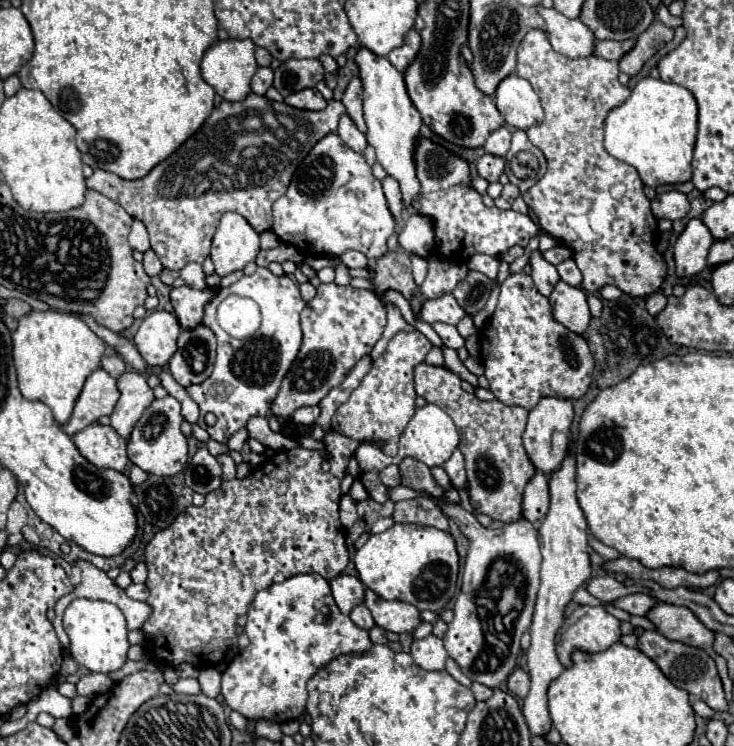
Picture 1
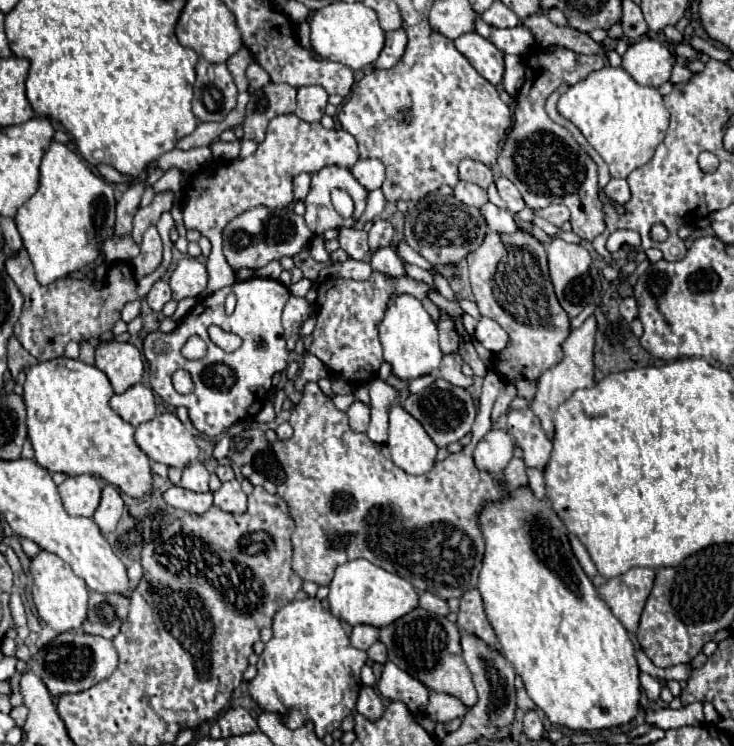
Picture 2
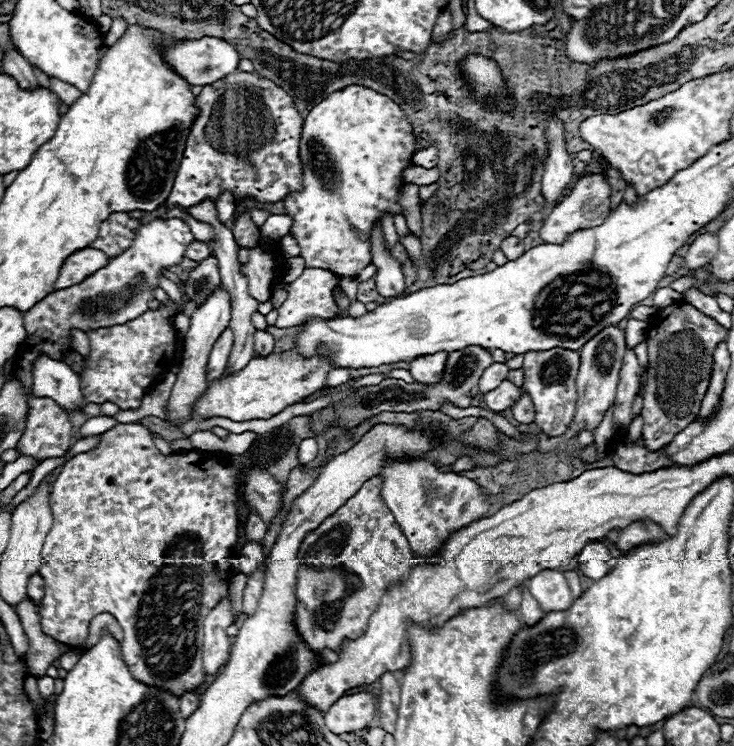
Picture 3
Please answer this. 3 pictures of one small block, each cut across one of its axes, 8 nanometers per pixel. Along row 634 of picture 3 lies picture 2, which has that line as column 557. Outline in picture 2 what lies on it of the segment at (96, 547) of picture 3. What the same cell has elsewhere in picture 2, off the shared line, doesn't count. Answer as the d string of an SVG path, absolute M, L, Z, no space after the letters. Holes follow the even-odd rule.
M548 48L532 54L528 58L526 82L516 98L514 124L498 154L500 174L520 190L524 202L534 210L546 208L552 202L564 202L572 212L572 230L582 240L594 240L604 232L604 212L598 198L598 170L572 134L548 118L544 104L560 84L576 84L602 66L604 60L598 54L584 56L566 48Z

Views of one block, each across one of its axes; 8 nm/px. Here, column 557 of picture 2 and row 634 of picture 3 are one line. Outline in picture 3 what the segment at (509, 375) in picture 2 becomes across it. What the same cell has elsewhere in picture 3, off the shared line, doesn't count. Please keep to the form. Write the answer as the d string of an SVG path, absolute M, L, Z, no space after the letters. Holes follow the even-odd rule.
M374 476L362 484L362 488L332 516L328 516L316 530L308 532L298 550L298 572L296 572L296 614L294 624L302 642L312 652L322 652L324 648L338 652L344 640L358 640L366 628L370 616L382 602L388 586L406 582L416 558L410 552L408 540L396 524L392 512L382 500L382 478Z

